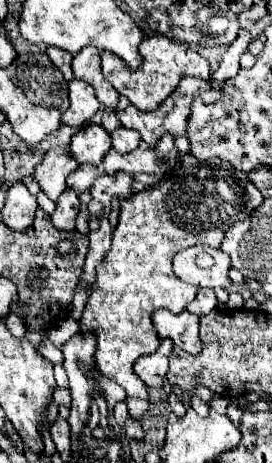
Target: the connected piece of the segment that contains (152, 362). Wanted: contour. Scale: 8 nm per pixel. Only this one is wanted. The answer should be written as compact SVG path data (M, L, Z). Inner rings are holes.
M162 339L158 351L150 353L150 355L142 355L136 363L134 363L134 371L140 375L140 379L148 385L148 387L162 387L166 371L168 371L168 355L174 343L170 343L170 339Z

